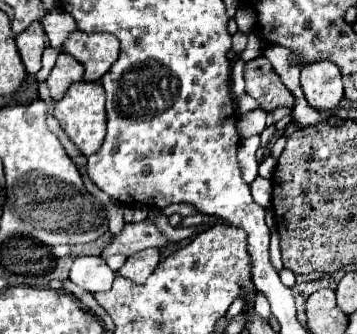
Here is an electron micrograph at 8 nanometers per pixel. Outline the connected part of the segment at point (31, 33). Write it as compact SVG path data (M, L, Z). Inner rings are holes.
M32 22L28 26L28 30L24 30L16 36L16 48L20 52L26 72L36 74L40 70L40 58L46 48L46 34L44 34L44 28L40 26L40 22Z

